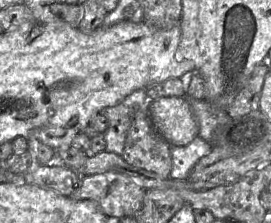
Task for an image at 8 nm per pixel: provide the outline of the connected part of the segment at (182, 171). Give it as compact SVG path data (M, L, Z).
M200 136L195 137L188 145L171 146L172 167L170 177L179 180L187 179L194 165L211 151L211 144Z

